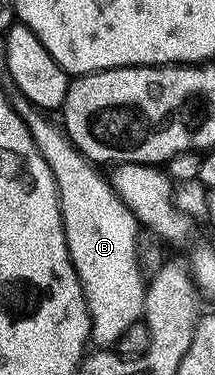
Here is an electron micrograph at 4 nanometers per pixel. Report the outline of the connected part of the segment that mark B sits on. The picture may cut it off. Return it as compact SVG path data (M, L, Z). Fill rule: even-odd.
M27 104L19 110L21 120L29 128L33 136L33 144L45 156L49 168L57 184L59 203L63 209L63 227L65 228L66 246L69 248L70 258L75 265L78 279L81 280L85 292L87 307L90 310L91 336L93 343L97 338L114 338L119 342L124 333L144 315L144 300L146 298L146 279L139 267L137 244L139 239L139 225L135 213L126 208L117 207L115 191L111 189L110 181L98 174L96 167L88 162L80 150L75 149L71 139L67 137L62 125L50 122L46 113Z

